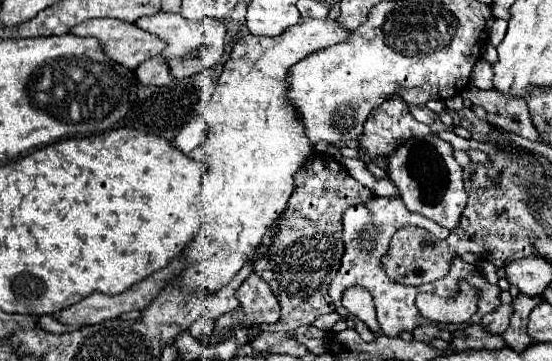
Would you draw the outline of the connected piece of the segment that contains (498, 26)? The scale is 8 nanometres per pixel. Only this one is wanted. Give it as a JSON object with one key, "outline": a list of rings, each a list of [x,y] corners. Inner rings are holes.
{"outline":[[[495,19],[491,31],[489,31],[489,43],[493,47],[497,47],[501,41],[503,41],[503,35],[507,31],[507,21],[501,21],[501,19]]]}

